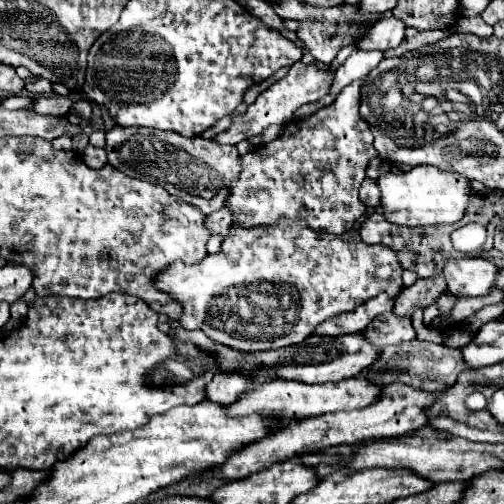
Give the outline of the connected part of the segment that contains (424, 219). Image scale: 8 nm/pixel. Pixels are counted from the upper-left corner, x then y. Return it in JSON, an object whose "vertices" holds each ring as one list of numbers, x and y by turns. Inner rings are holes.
{"vertices":[[415,166,401,176,389,172,381,176,377,184,381,188,381,204,385,208,385,218,399,226,459,222,465,214,467,198,471,194,469,178,453,170,441,170,437,166]]}

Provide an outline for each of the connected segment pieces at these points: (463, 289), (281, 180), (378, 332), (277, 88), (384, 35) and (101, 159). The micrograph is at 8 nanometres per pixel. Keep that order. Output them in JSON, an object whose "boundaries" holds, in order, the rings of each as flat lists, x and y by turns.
{"boundaries":[[[461,258,445,260,445,280,447,290,461,298,483,296,493,288,497,266,485,258]],[[361,80,351,82,339,92,335,104,317,110,303,122,289,122,277,140,255,148,251,150,251,154,241,158,243,170,239,174,239,180,233,182,231,192,223,204,233,212,233,224,253,228,277,224,279,220,289,218,305,220,307,226,317,232,343,234,353,228,353,224,367,212,367,206,359,198,359,186,365,180,369,160,377,156,377,150,373,148,373,134,359,114,361,84]],[[395,312,381,314,375,318,365,330,365,338,373,342,373,346,381,346,381,350,389,344,399,344,415,338,415,330,411,324,411,316,397,316]],[[301,61,291,66,285,78,281,78,279,82,275,82,275,84,266,89,265,92,261,92,261,94,257,96,257,100,247,108,245,114,233,116,231,126,229,126,225,132,215,134,213,140,215,140,217,144,235,146,235,144,239,144,241,140,247,140,247,138,251,138,251,136,261,134,261,130,265,130,265,128,271,126,271,124,277,124,277,126,287,124,287,122,291,120,293,112,295,112,299,106,309,104,309,102,317,102,317,100,321,100,323,96,327,96,335,76,333,72,329,72,329,70,323,71,313,66,315,65,304,64]],[[383,18,373,24,367,38,363,38,357,48,359,50,389,50,397,48,405,38,405,22,399,18]],[[87,146,83,150,83,162,89,166,89,168,103,168,107,164,107,152,103,148,95,148,95,146]]]}

